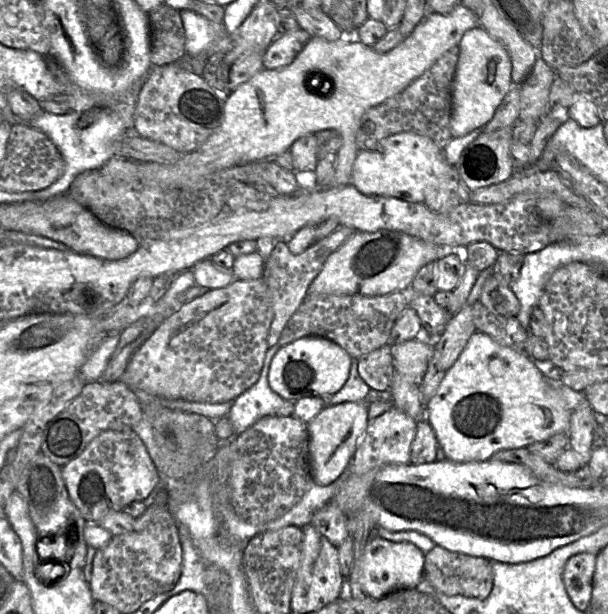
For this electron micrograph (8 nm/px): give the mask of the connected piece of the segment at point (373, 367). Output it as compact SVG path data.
M386 344L357 360L362 380L375 391L390 391L395 373L391 345Z

